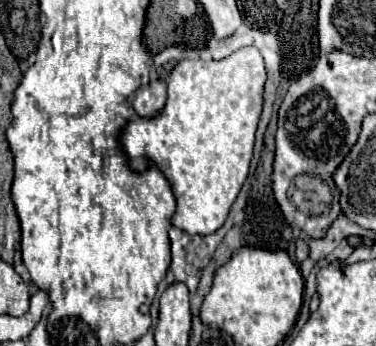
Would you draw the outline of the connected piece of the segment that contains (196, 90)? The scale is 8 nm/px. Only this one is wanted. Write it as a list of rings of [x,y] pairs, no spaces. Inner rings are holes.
[[[243,47],[235,53],[231,53],[229,57],[225,59],[211,59],[211,61],[203,61],[201,57],[195,57],[195,59],[181,59],[177,63],[177,67],[171,71],[169,79],[167,79],[167,103],[165,103],[165,109],[153,117],[153,119],[135,119],[131,123],[127,123],[125,131],[121,133],[121,145],[129,157],[129,163],[135,171],[141,171],[141,155],[143,157],[149,157],[161,171],[163,175],[169,179],[171,183],[171,189],[173,189],[173,195],[177,199],[177,211],[173,213],[171,217],[171,223],[179,229],[183,229],[185,233],[191,233],[191,235],[209,235],[209,233],[215,233],[227,219],[227,213],[233,205],[233,201],[237,199],[239,195],[239,189],[243,185],[243,181],[247,179],[247,173],[249,173],[249,163],[251,163],[251,157],[253,157],[253,143],[255,143],[255,131],[257,131],[257,125],[259,125],[259,119],[261,119],[261,111],[263,111],[263,89],[265,89],[265,79],[267,79],[267,73],[265,73],[265,63],[263,63],[263,57],[261,53],[255,49],[255,47]]]

